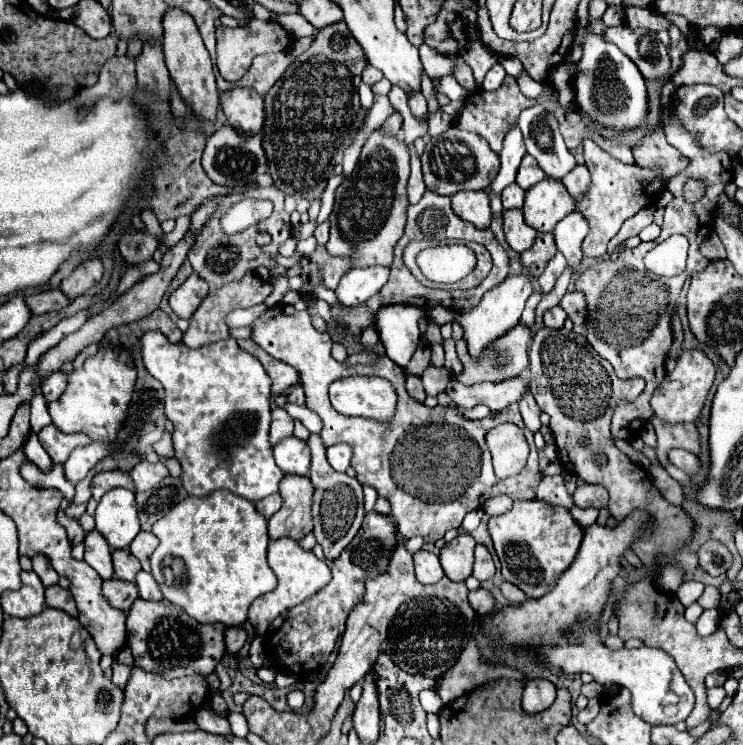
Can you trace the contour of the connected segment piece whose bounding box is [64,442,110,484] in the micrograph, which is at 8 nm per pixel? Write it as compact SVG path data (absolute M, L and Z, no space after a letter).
M92 442L84 448L76 448L64 464L66 480L72 484L78 484L90 472L90 468L94 468L96 462L100 462L104 456L108 456L108 452L110 452L110 446L102 444L102 442Z

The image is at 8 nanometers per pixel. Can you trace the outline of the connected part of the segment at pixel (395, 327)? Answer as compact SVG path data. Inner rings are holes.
M408 304L382 306L376 312L376 330L384 342L386 356L402 368L406 368L418 346L420 316L422 316L422 308Z

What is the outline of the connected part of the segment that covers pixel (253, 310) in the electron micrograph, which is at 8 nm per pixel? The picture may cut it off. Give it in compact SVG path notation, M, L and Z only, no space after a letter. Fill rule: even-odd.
M261 303L250 308L250 310L234 310L230 316L230 323L241 323L241 325L251 325L257 318L264 314L268 308Z

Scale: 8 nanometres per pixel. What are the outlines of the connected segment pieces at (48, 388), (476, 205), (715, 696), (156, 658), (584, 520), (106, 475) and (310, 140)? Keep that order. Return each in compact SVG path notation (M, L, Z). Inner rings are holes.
M58 370L58 372L52 372L52 374L44 380L44 384L42 384L42 394L46 396L48 402L52 402L52 400L58 400L58 398L62 396L62 392L64 392L66 386L68 386L68 374Z
M484 190L480 192L458 192L452 196L452 210L462 220L474 224L476 228L488 228L492 222L490 198Z
M708 688L708 706L712 710L716 710L724 698L726 698L724 688Z
M142 598L134 600L128 610L126 620L128 630L128 648L134 654L134 664L142 670L166 676L180 678L202 674L208 676L220 664L226 654L224 644L224 626L222 624L200 624L192 620L182 608L168 604L168 600L146 602Z
M572 506L572 510L570 510L570 514L574 516L574 520L582 526L582 528L588 528L590 524L594 524L596 522L596 518L598 518L598 510L596 508L578 508L578 506Z
M120 470L100 472L100 474L96 474L96 476L94 476L94 480L92 480L92 496L94 496L94 500L98 502L98 500L108 492L108 490L118 488L118 486L134 490L134 482L132 482L130 474L120 472Z
M344 22L322 28L312 46L302 52L284 76L264 96L266 124L260 132L274 184L294 198L316 200L334 172L334 158L342 150L348 128L360 114L358 84L366 56Z

